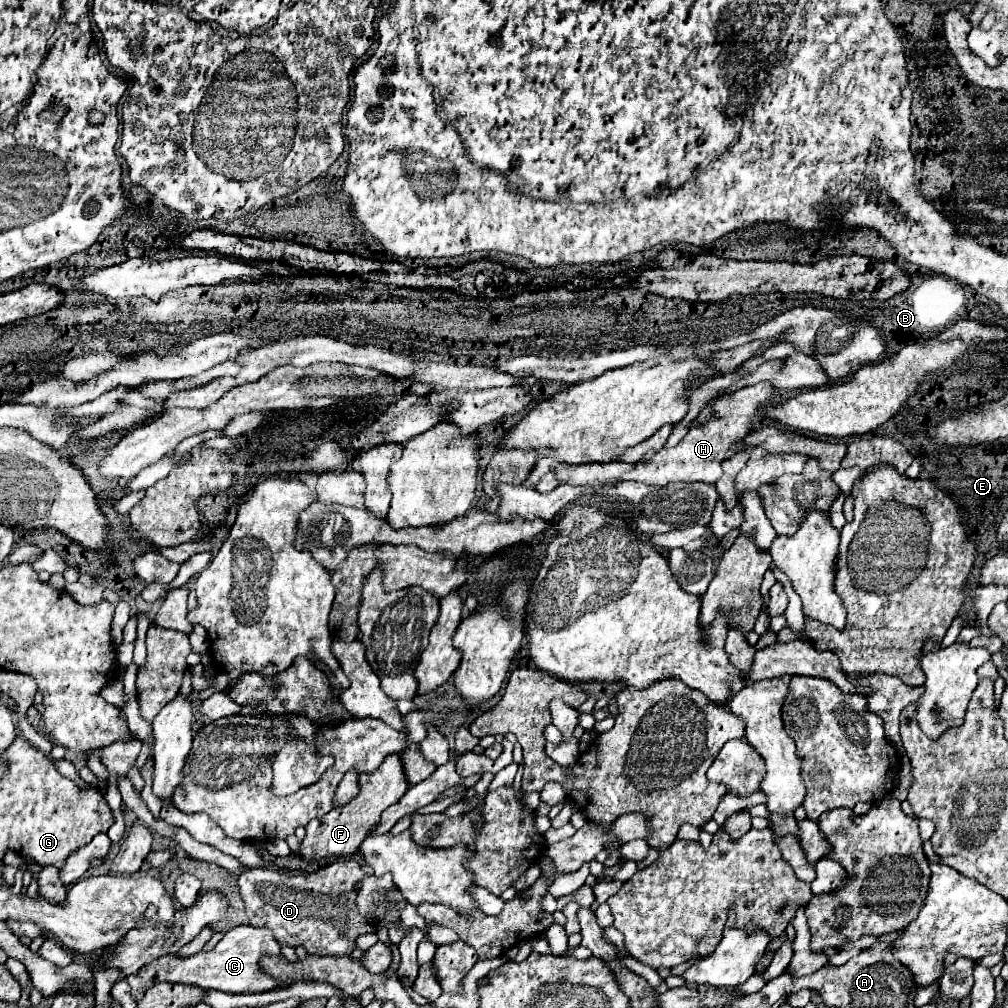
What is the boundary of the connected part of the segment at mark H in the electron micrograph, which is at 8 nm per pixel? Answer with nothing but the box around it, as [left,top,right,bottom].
[622,383,772,485]

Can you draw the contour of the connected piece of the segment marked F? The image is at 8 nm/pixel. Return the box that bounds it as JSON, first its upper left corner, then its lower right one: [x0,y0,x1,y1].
[296,755,406,863]

